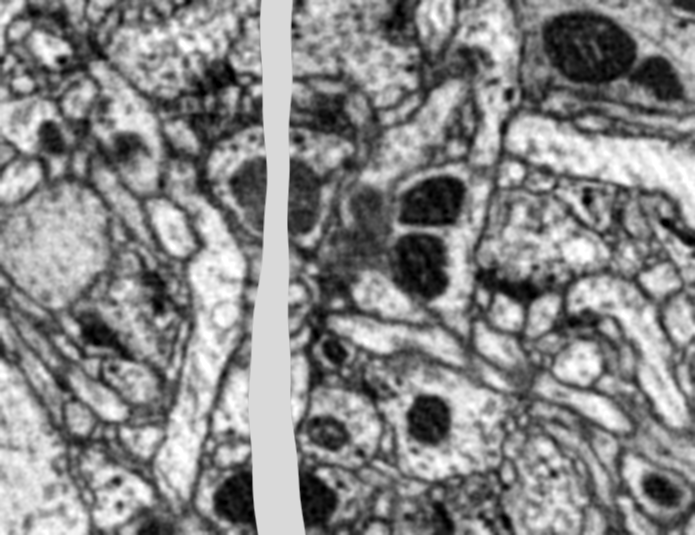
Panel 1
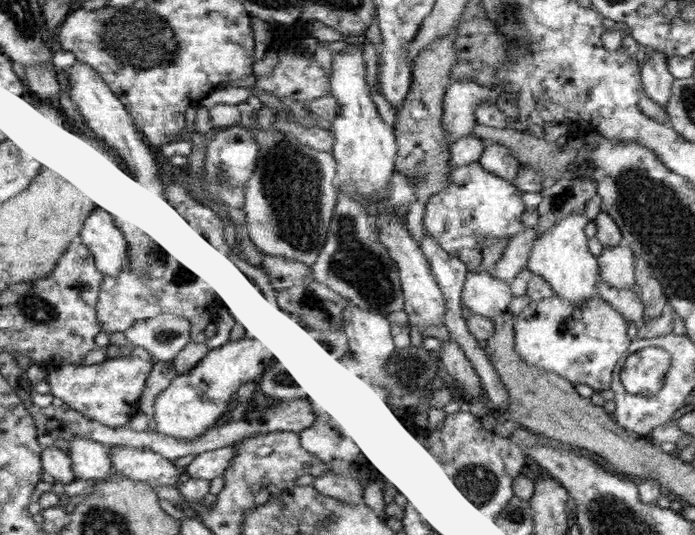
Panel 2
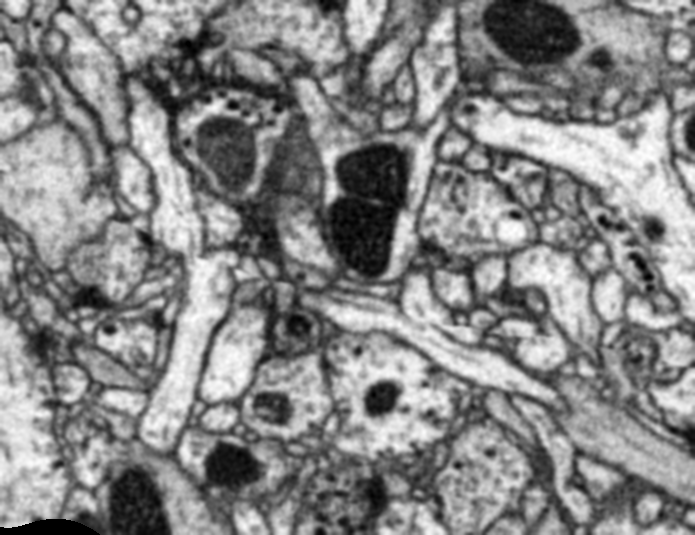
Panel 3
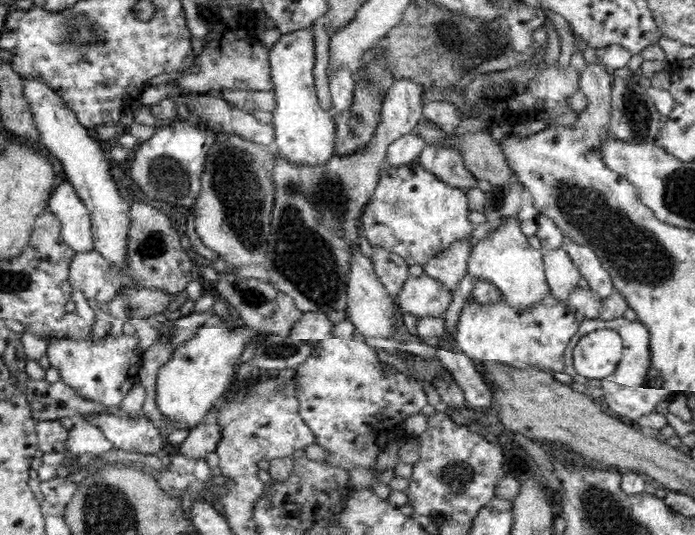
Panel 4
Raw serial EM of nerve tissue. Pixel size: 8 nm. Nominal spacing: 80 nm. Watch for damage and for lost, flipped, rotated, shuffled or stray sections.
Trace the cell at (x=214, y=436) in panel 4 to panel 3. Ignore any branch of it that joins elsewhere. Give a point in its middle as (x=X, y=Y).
(x=222, y=418)

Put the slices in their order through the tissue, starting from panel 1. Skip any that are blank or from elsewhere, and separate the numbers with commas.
1, 3, 4, 2

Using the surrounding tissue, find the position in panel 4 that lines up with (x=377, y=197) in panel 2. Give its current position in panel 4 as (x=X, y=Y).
(x=322, y=188)

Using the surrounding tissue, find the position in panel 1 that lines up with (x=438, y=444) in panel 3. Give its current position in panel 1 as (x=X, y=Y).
(x=494, y=461)

